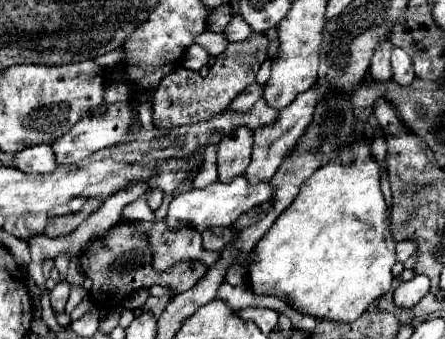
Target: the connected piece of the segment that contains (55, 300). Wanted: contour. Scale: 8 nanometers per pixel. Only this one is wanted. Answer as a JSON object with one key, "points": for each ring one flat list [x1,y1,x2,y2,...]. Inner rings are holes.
{"points":[[60,281,52,291,50,291,50,303,52,303,52,309,62,313,64,311,64,305,68,301,68,293,70,293,70,285,66,281]]}

